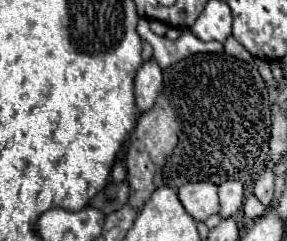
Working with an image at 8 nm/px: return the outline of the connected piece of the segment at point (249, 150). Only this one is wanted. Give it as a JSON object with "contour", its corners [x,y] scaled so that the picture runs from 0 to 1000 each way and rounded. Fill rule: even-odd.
{"contour":[[[679,224],[679,232],[659,232],[645,249],[624,249],[617,266],[589,274],[575,299],[568,299],[568,373],[561,390],[547,398],[533,448],[505,473],[491,473],[491,490],[477,498],[477,523],[456,556],[456,614],[443,622],[443,755],[456,772],[456,797],[449,797],[449,855],[484,871],[505,830],[526,813],[526,797],[561,772],[561,763],[582,763],[582,772],[638,772],[645,755],[693,755],[693,747],[721,747],[721,755],[742,755],[742,763],[770,763],[784,747],[840,747],[861,780],[875,780],[875,763],[916,722],[923,705],[923,680],[937,664],[937,523],[930,506],[916,498],[944,498],[937,481],[937,382],[930,382],[930,357],[909,324],[909,307],[895,299],[895,274],[882,257],[847,257],[847,249],[826,249],[798,224]],[[533,680],[540,680],[540,705],[554,705],[554,755],[533,763]]]}

